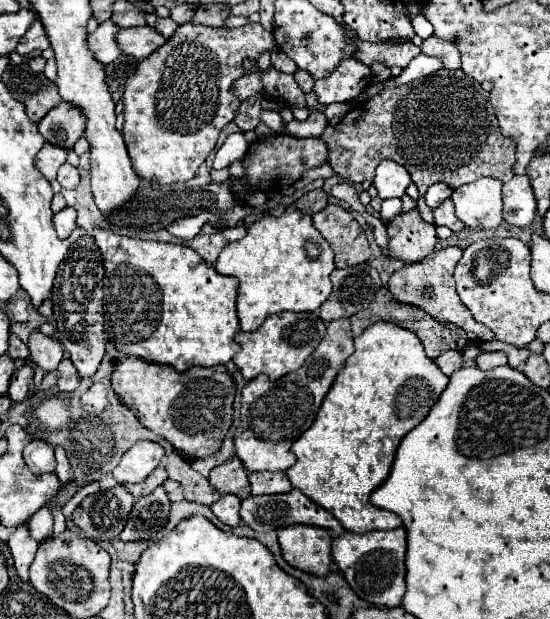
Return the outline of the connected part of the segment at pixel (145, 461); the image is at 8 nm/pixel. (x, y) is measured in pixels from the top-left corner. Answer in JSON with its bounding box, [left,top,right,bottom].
[112,441,164,483]

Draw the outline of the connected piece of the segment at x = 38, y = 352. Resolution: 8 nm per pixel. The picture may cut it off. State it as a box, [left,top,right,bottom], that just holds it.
[28,329,62,373]

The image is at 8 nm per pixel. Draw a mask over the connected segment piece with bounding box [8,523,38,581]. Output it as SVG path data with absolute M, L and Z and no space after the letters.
M26 523L16 527L16 531L8 539L8 547L12 551L14 567L16 567L18 575L20 575L20 579L28 581L28 567L34 561L34 553L38 549L38 541L30 537Z

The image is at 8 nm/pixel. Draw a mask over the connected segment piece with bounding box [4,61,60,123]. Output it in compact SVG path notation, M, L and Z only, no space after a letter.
M24 61L20 65L8 65L8 71L4 73L4 85L14 99L26 105L26 115L34 123L38 123L50 109L60 103L56 85L48 81L44 73L34 73Z

